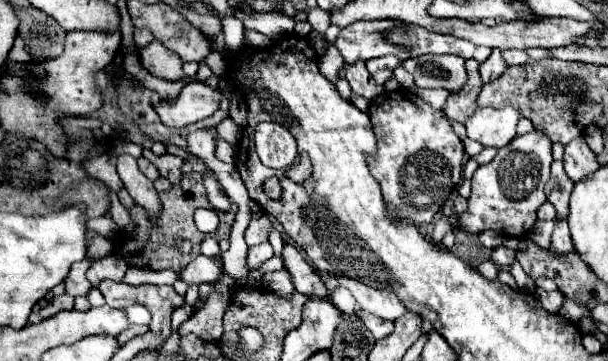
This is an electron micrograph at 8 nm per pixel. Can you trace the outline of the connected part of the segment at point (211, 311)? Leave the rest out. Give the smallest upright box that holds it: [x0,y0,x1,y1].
[178,292,230,341]

